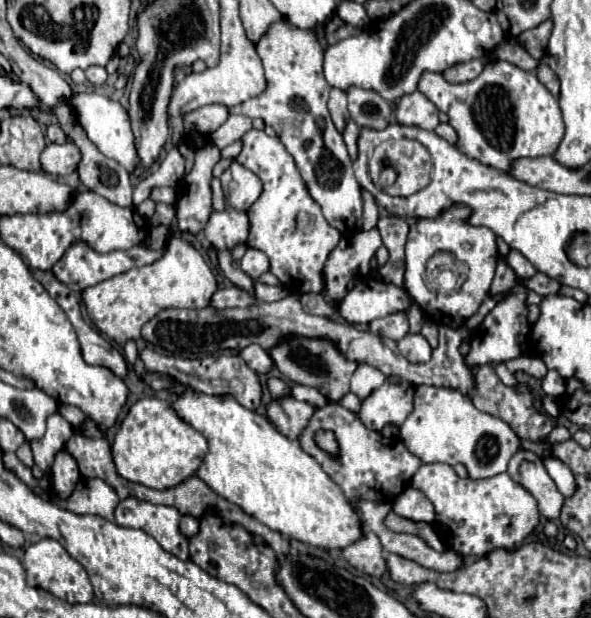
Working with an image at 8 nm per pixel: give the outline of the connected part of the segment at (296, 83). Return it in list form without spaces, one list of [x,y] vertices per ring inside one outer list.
[[[279,19],[257,41],[257,53],[265,67],[267,89],[229,111],[251,119],[261,117],[265,125],[271,125],[285,149],[293,155],[301,177],[307,183],[311,197],[321,205],[325,219],[343,225],[335,227],[341,233],[353,231],[363,213],[361,187],[353,175],[351,157],[343,137],[335,129],[327,111],[331,87],[323,77],[323,47],[317,33],[313,29],[293,27],[293,23]]]

